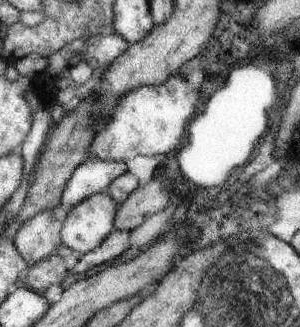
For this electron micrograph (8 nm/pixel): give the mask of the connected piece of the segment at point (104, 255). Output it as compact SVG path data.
M113 229L111 234L97 248L82 254L77 264L73 266L72 272L83 274L95 266L101 266L101 264L115 260L117 256L130 248L129 236L130 232Z

